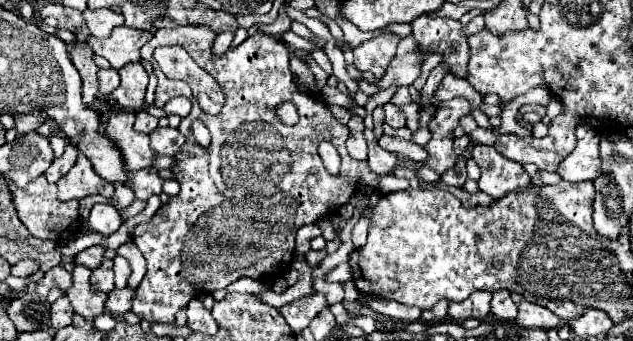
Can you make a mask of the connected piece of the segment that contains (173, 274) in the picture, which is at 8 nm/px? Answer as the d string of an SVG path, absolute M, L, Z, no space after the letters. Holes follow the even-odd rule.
M188 26L188 28L176 28L176 30L158 30L148 44L142 46L140 56L142 60L150 62L154 68L154 74L158 76L158 86L154 94L154 104L164 106L170 98L184 96L192 102L192 110L186 118L182 118L178 130L186 136L184 146L174 154L174 166L170 168L172 174L178 174L180 182L180 194L172 196L166 204L160 206L160 210L152 216L148 224L138 224L134 228L132 240L140 248L142 256L146 258L148 272L142 278L140 286L136 288L134 298L130 300L132 312L140 320L148 320L150 324L174 324L176 314L188 306L192 298L200 294L210 292L210 284L214 280L214 288L226 288L228 284L236 282L242 276L248 276L252 280L262 280L272 276L280 276L288 270L292 258L294 258L294 238L300 226L318 222L332 210L340 208L344 202L352 198L352 194L360 186L370 186L376 188L382 176L376 176L374 172L368 170L366 162L350 158L346 150L346 138L349 137L350 130L342 126L330 110L316 98L300 94L294 76L290 72L290 52L286 44L268 34L254 34L248 40L244 40L238 48L228 50L220 58L212 60L210 56L210 46L214 42L216 34L208 30L206 26ZM180 44L186 48L190 58L204 68L210 76L216 78L216 82L224 88L226 94L226 106L218 116L204 116L200 110L198 102L192 98L192 90L188 82L184 80L168 80L164 72L158 68L152 52L156 46L172 46ZM282 102L294 102L298 106L300 122L296 126L286 126L282 124L274 108ZM192 120L202 120L210 134L212 142L204 150L204 146L196 144L196 140L188 134L190 122ZM322 140L330 140L338 152L342 154L342 174L332 176L326 172L322 166L322 160L318 156L318 146Z

